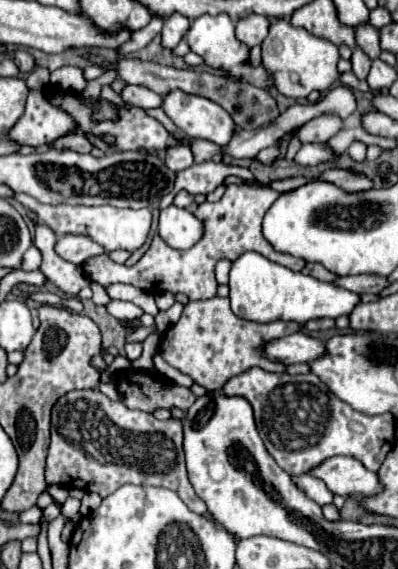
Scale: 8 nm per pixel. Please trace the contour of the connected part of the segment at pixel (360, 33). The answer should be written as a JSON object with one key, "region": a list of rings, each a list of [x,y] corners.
{"region":[[[370,24],[358,26],[356,28],[356,44],[368,54],[370,60],[380,56],[380,38],[378,38],[378,30],[372,28]]]}

